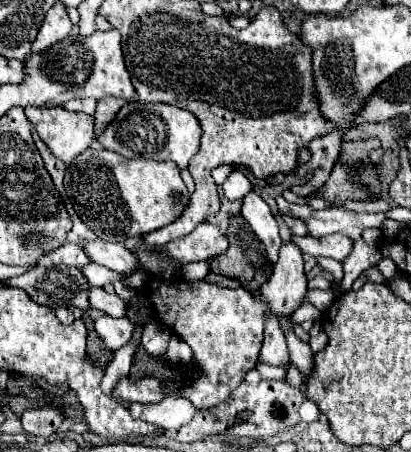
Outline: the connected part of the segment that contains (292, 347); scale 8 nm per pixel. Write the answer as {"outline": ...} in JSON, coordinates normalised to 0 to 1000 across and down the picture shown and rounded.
{"outline":[[[703,723],[703,732],[693,732],[693,746],[698,746],[698,763],[703,763],[703,777],[708,777],[708,803],[723,808],[732,821],[737,821],[737,865],[742,865],[742,843],[752,834],[752,821],[762,812],[762,777],[752,768],[752,759],[732,754],[713,723]]]}

